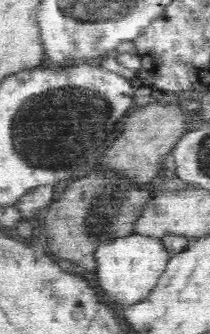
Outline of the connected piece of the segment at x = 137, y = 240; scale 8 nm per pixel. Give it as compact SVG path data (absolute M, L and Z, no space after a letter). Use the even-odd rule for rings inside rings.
M140 234L127 235L100 244L96 249L96 271L102 291L114 303L132 305L146 299L157 286L160 276L165 272L171 254L166 250L160 238Z

